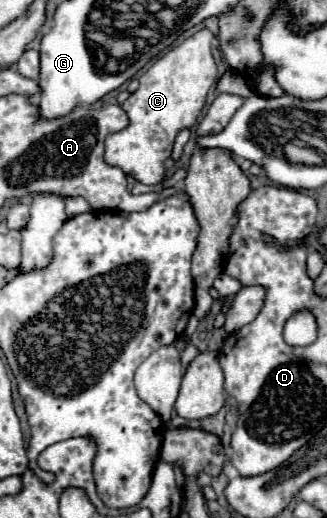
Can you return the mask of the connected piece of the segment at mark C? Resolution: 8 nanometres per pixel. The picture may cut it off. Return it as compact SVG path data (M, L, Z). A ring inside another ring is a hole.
M199 30L139 76L139 88L121 104L131 124L105 140L105 160L109 164L119 166L143 184L159 184L165 178L163 160L171 156L175 136L197 122L207 92L217 82L217 66L211 52L213 40L215 34L211 30Z

